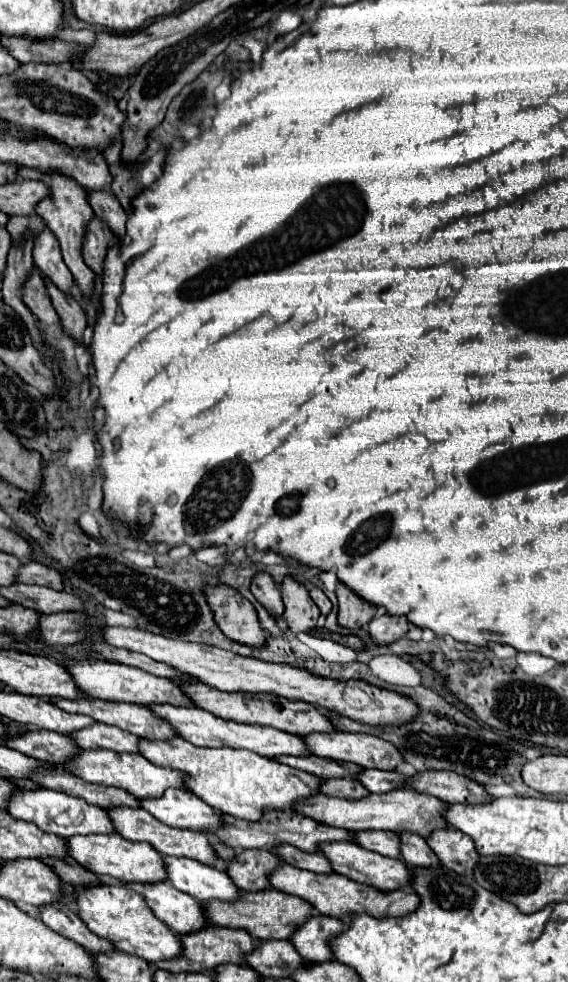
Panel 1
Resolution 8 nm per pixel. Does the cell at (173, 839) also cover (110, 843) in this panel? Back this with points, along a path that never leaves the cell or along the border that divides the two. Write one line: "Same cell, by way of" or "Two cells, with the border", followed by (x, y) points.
Two cells, with the border (116, 833), (133, 842), (149, 843), (164, 857)

